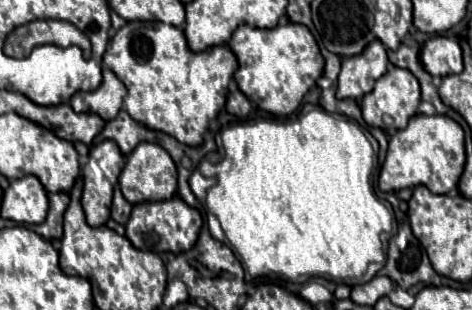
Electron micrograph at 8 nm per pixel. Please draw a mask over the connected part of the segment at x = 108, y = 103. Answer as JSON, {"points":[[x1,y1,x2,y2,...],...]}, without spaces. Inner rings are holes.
{"points":[[104,67,104,81,96,91,78,91,72,95,70,105,76,113,98,113,104,121,110,121,122,109,126,85]]}

